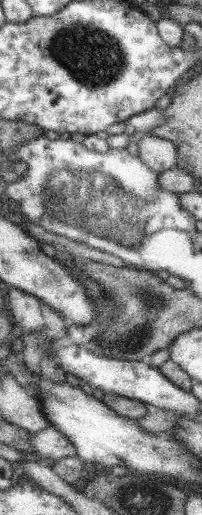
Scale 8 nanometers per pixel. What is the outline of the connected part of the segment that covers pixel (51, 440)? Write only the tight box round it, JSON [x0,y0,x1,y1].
[30,424,77,464]

